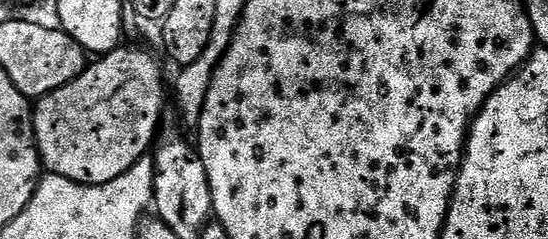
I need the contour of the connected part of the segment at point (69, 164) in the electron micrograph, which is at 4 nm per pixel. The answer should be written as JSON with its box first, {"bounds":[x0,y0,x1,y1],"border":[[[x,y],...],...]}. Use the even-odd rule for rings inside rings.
{"bounds":[34,45,163,186],"border":[[[124,45],[120,49],[112,50],[111,53],[104,54],[98,60],[92,61],[87,69],[76,76],[72,82],[65,84],[61,88],[57,88],[52,94],[47,94],[34,103],[35,144],[39,148],[42,165],[50,173],[56,174],[57,176],[65,176],[65,180],[73,180],[77,184],[85,184],[86,186],[109,184],[109,180],[117,180],[117,176],[129,172],[129,168],[133,168],[133,164],[137,164],[137,160],[144,158],[148,151],[152,149],[153,143],[157,138],[155,129],[159,126],[159,116],[163,112],[163,70],[159,67],[158,60],[149,51],[134,50],[133,47],[126,46]]]}

